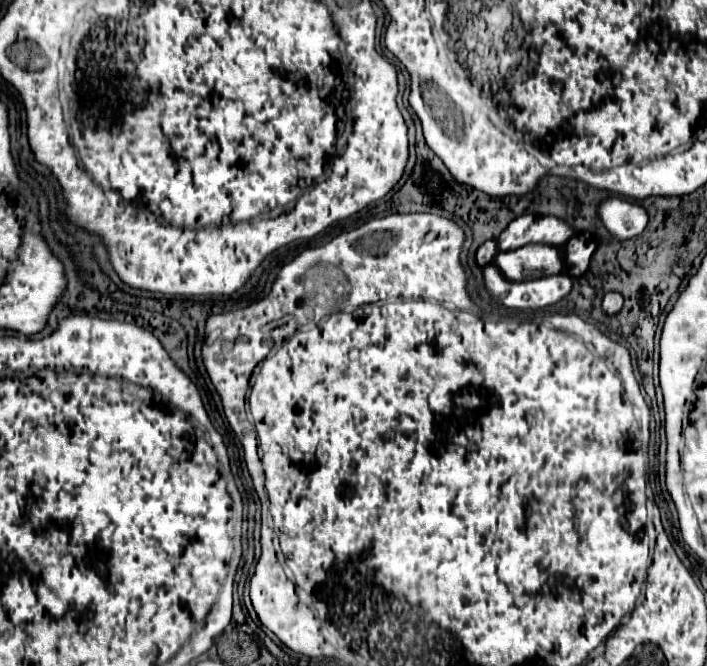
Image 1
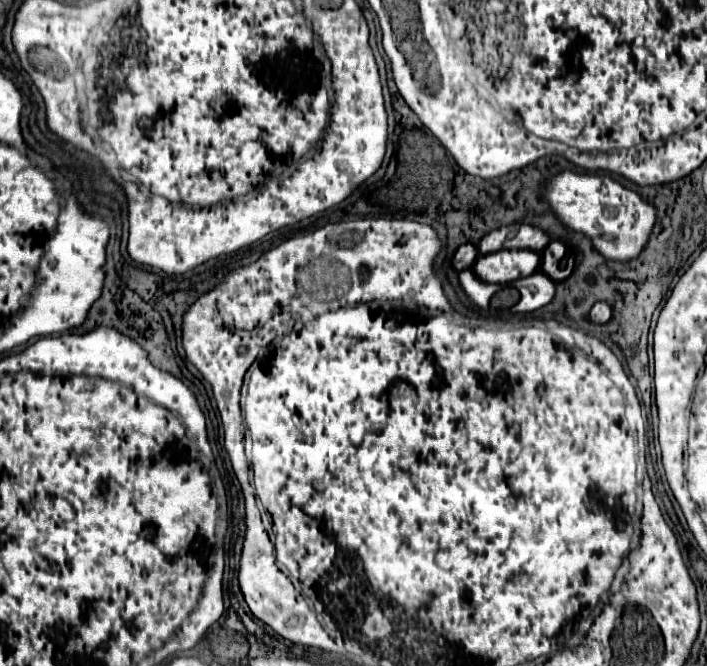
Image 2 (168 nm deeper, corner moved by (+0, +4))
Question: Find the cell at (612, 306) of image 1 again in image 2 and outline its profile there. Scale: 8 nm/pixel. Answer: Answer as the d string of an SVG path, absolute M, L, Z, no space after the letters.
M597 302L597 304L591 308L589 316L591 316L593 322L605 324L605 322L609 322L609 318L611 318L611 306L609 306L607 302Z

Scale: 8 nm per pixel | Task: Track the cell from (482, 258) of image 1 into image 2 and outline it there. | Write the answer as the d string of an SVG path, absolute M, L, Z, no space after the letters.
M465 244L465 246L461 246L461 248L455 252L455 256L453 256L453 266L455 266L455 270L471 268L471 266L475 264L477 256L479 256L479 252L477 252L477 246L475 246L475 244Z

